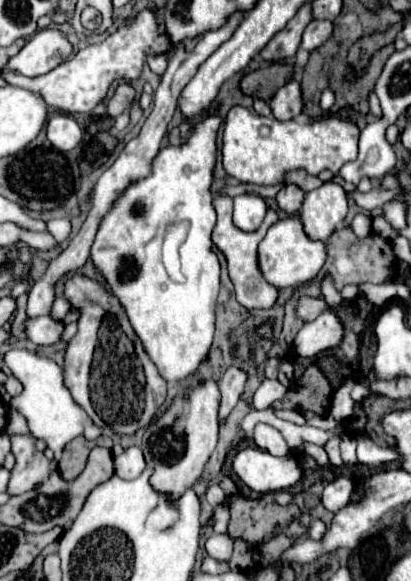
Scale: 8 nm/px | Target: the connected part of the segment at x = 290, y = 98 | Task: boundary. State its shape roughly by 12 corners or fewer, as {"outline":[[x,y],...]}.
{"outline":[[295,77],[275,91],[269,107],[279,121],[301,115],[301,87]]}

